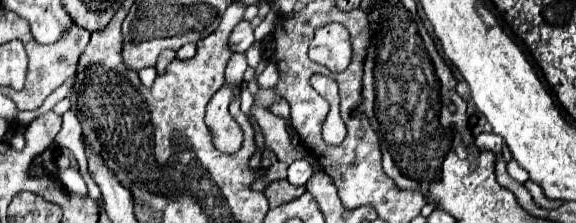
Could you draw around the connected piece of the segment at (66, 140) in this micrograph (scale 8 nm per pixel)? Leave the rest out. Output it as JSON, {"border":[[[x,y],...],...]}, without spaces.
{"border":[[[70,109],[62,116],[62,126],[54,142],[58,147],[69,149],[74,155],[79,165],[80,173],[86,182],[88,194],[92,194],[100,202],[100,196],[102,196],[100,188],[94,184],[94,180],[88,174],[87,158],[81,141],[81,133],[78,114],[76,110]]]}

